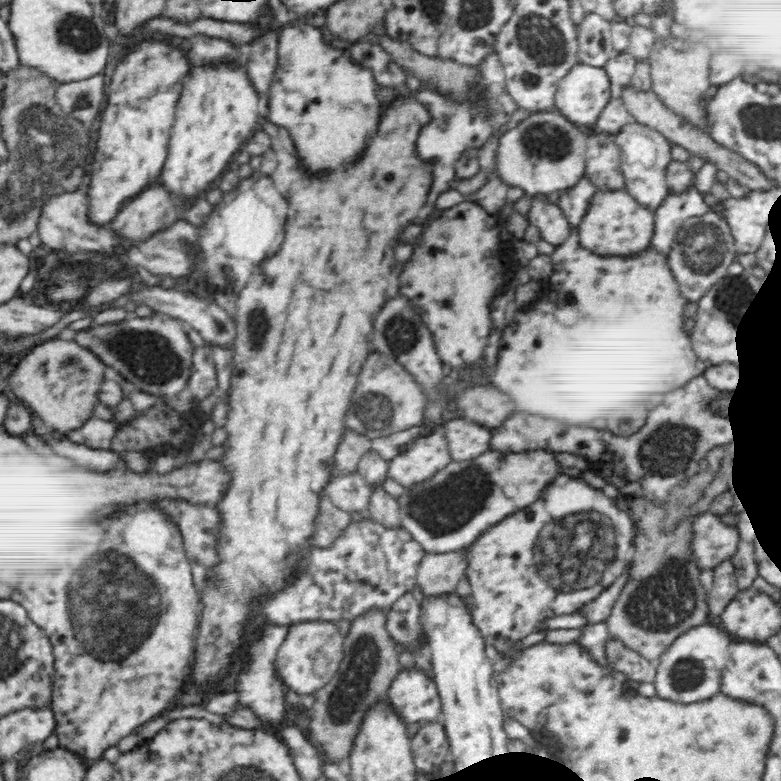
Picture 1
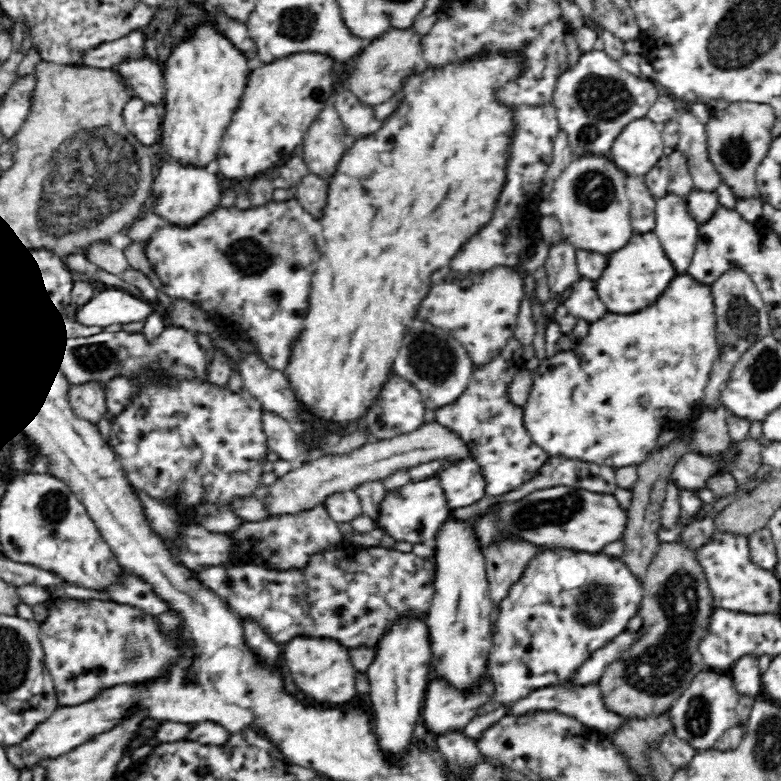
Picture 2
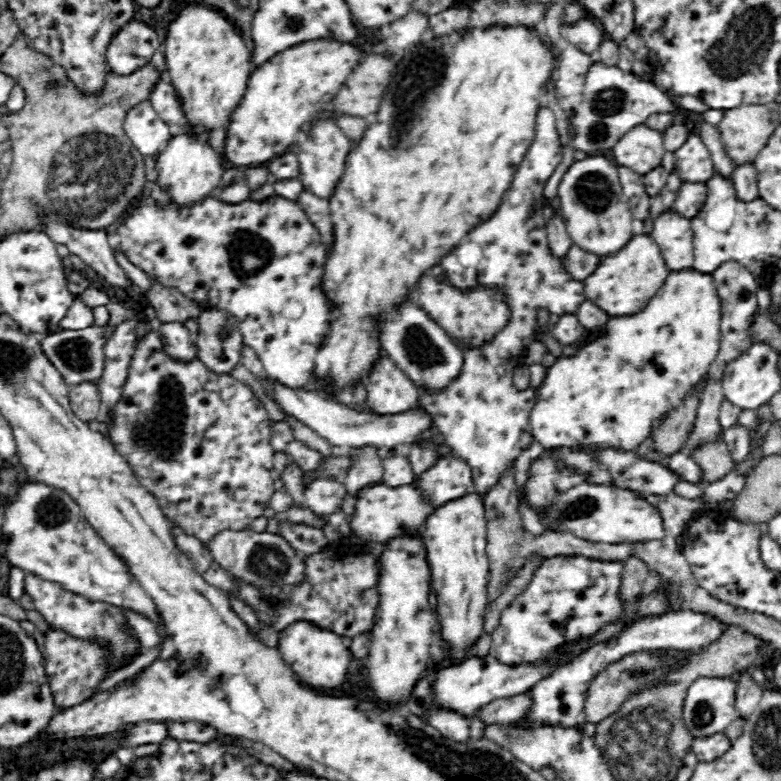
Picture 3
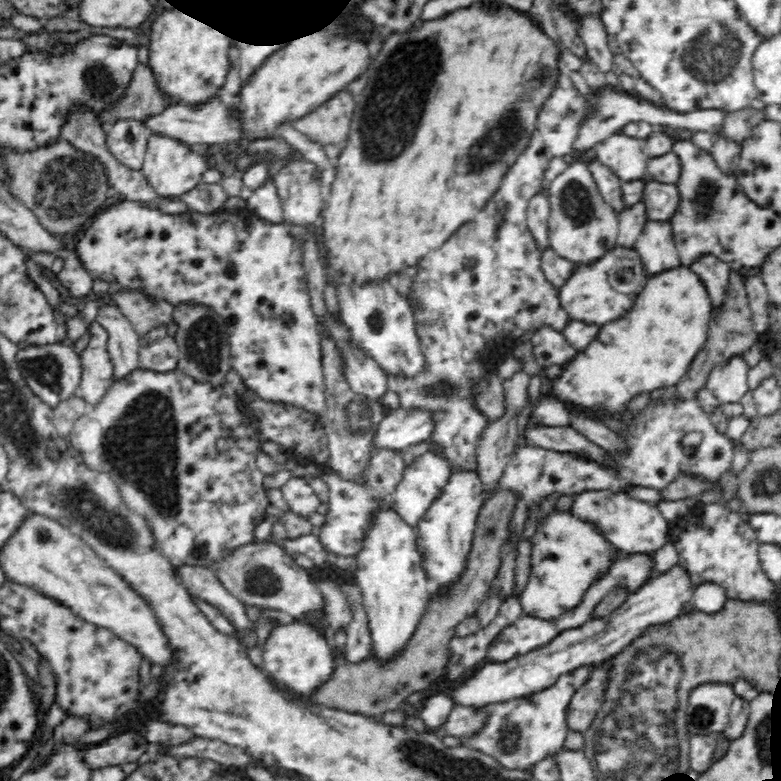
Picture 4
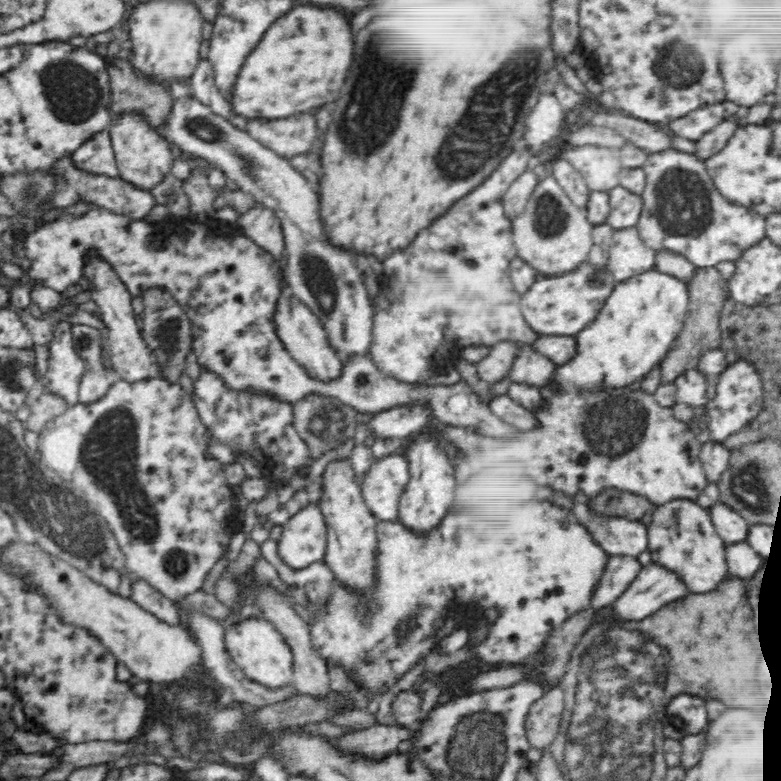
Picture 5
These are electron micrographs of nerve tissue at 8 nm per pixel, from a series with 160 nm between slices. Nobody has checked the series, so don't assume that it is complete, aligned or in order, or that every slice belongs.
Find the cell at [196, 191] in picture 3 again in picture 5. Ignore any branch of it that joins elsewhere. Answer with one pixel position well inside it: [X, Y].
[144, 160]

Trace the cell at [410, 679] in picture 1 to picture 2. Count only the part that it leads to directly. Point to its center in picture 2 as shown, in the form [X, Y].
[444, 711]

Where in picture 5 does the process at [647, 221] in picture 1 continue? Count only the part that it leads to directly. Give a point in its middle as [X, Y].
[552, 306]

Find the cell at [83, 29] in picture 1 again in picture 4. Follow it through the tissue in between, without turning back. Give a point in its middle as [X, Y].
[212, 125]

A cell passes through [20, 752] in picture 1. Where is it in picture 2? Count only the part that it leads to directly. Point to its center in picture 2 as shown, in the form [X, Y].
[218, 681]

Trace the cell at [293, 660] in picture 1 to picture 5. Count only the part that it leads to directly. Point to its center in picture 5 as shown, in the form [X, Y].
[259, 651]

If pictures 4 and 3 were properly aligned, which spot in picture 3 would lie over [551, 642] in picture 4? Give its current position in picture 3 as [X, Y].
[558, 635]

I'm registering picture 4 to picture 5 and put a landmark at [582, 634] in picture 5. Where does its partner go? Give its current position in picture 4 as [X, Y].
[610, 626]

